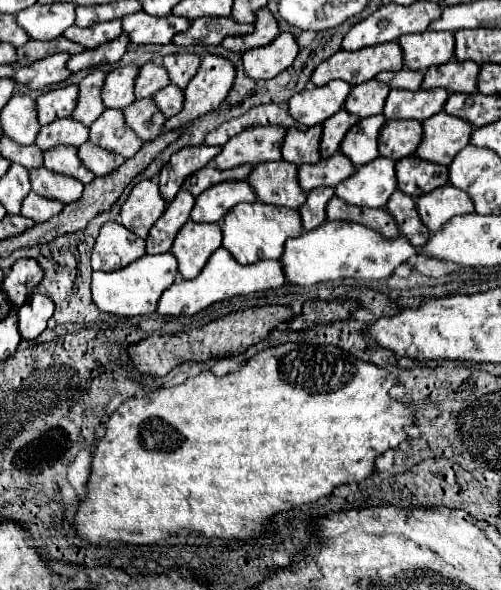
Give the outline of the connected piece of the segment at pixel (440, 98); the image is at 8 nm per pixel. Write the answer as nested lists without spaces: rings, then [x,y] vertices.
[[[390,89],[388,101],[384,105],[386,119],[416,119],[426,121],[428,117],[440,113],[448,99],[446,89],[430,89],[430,91],[406,91],[406,89]]]

